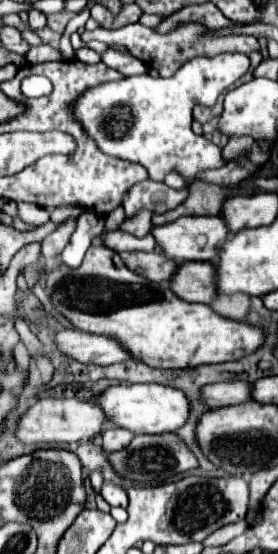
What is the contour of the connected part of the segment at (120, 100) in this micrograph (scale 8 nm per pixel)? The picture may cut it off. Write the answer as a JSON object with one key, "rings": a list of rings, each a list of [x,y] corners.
{"rings":[[[223,53],[211,59],[195,57],[169,79],[155,79],[145,73],[87,89],[81,93],[83,97],[73,101],[73,117],[81,121],[81,127],[89,133],[99,151],[143,165],[149,171],[149,179],[163,181],[169,171],[177,171],[181,177],[193,177],[203,169],[223,167],[227,161],[221,157],[217,145],[191,131],[191,111],[197,103],[213,105],[247,69],[249,59],[243,53]]]}

